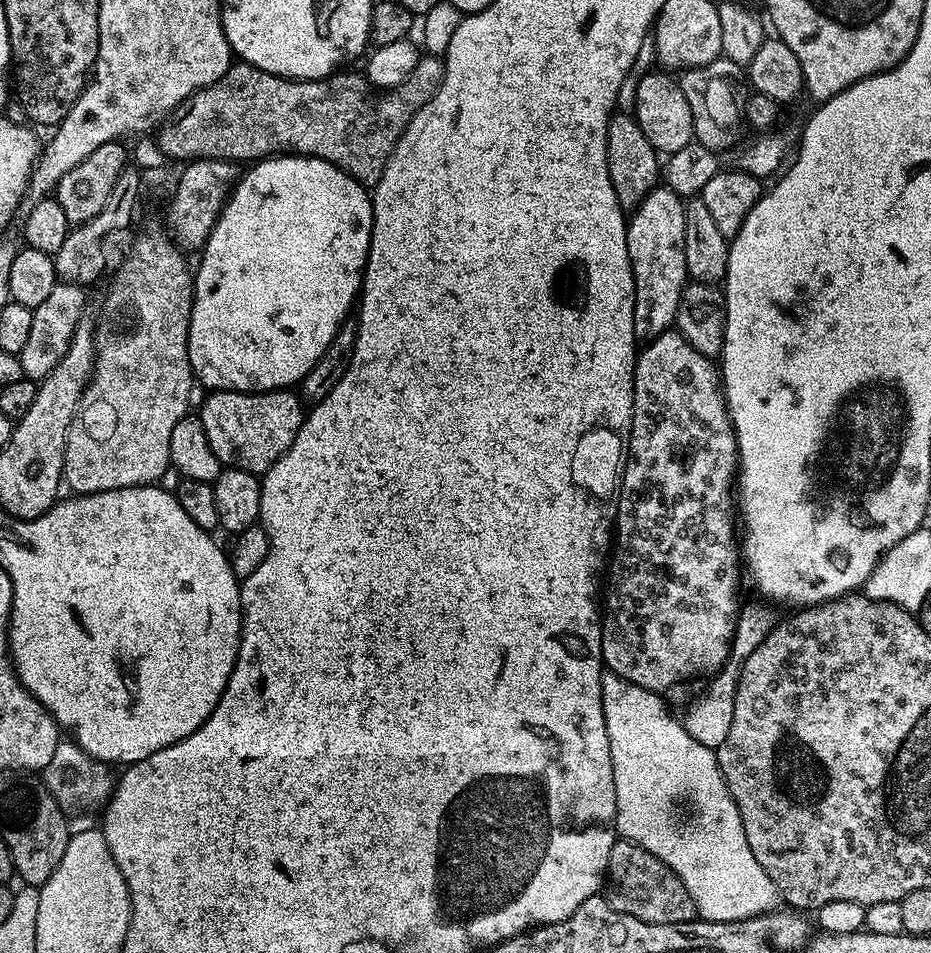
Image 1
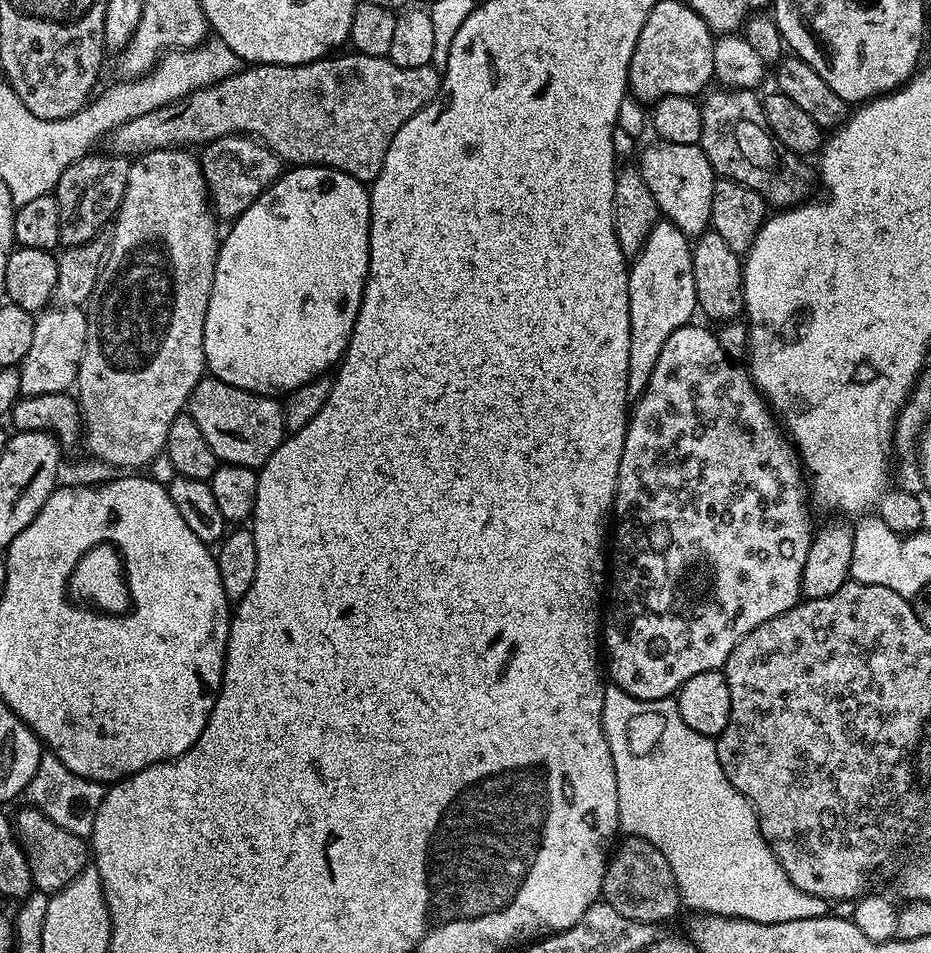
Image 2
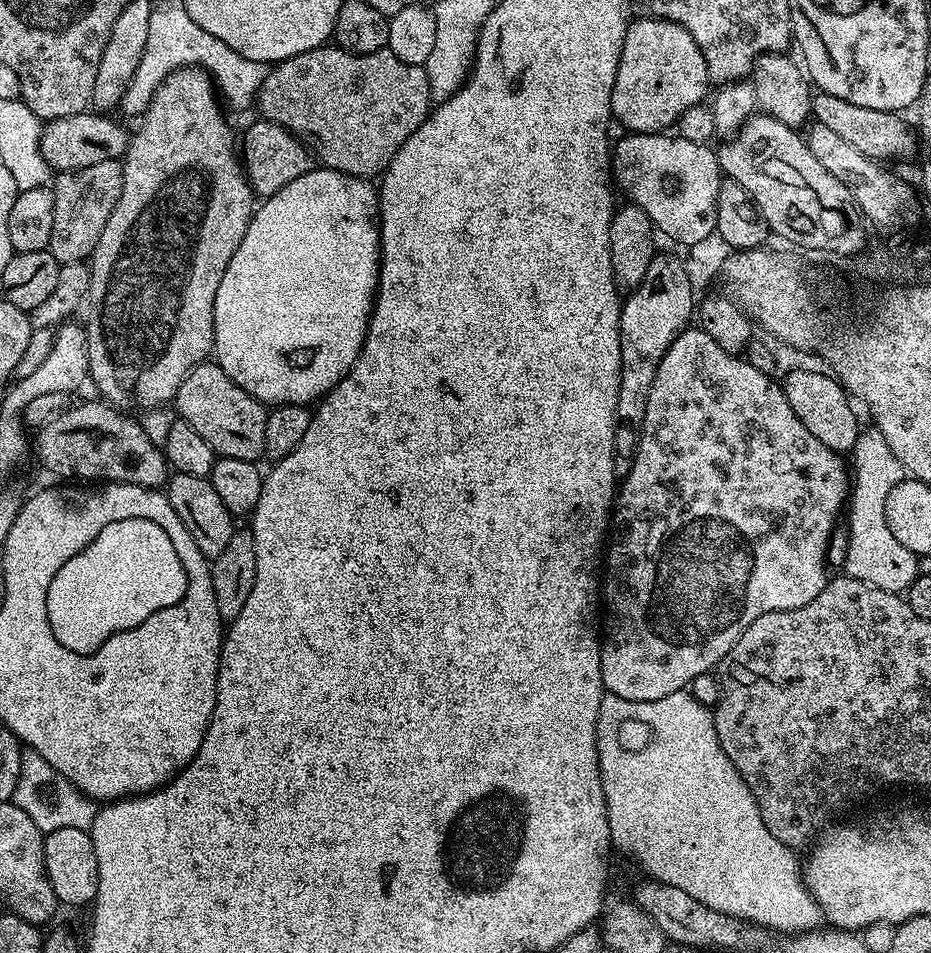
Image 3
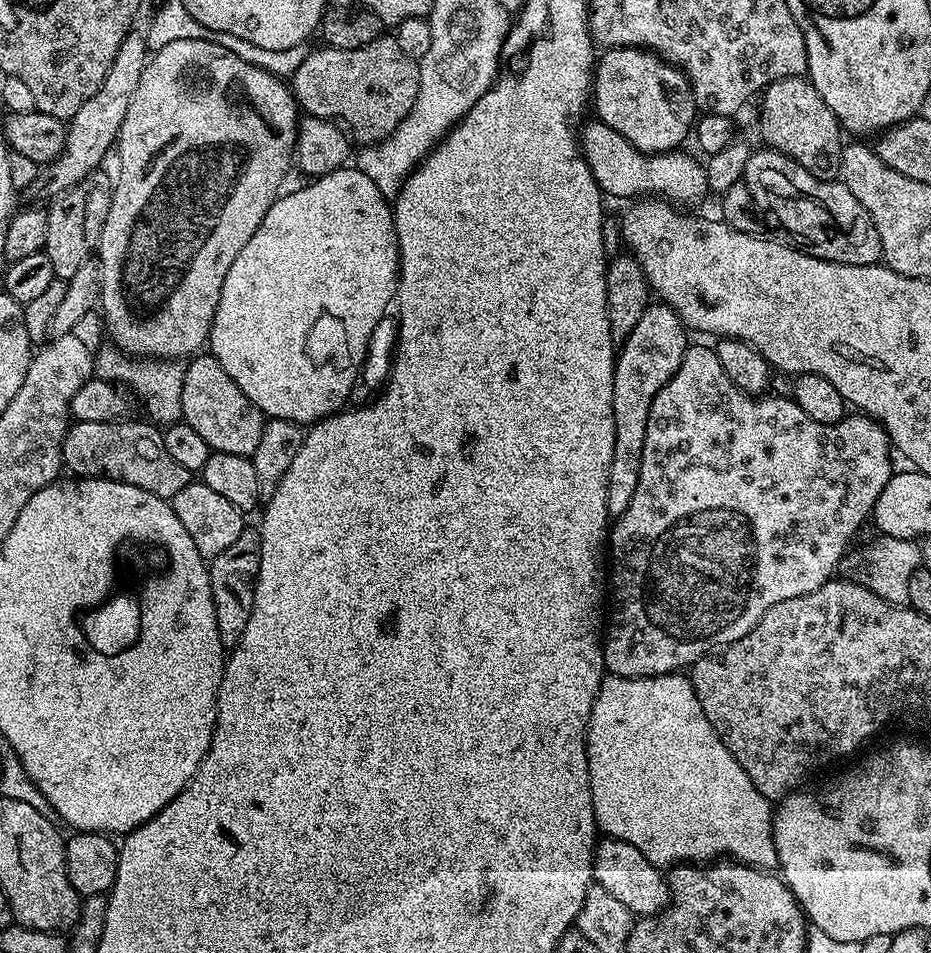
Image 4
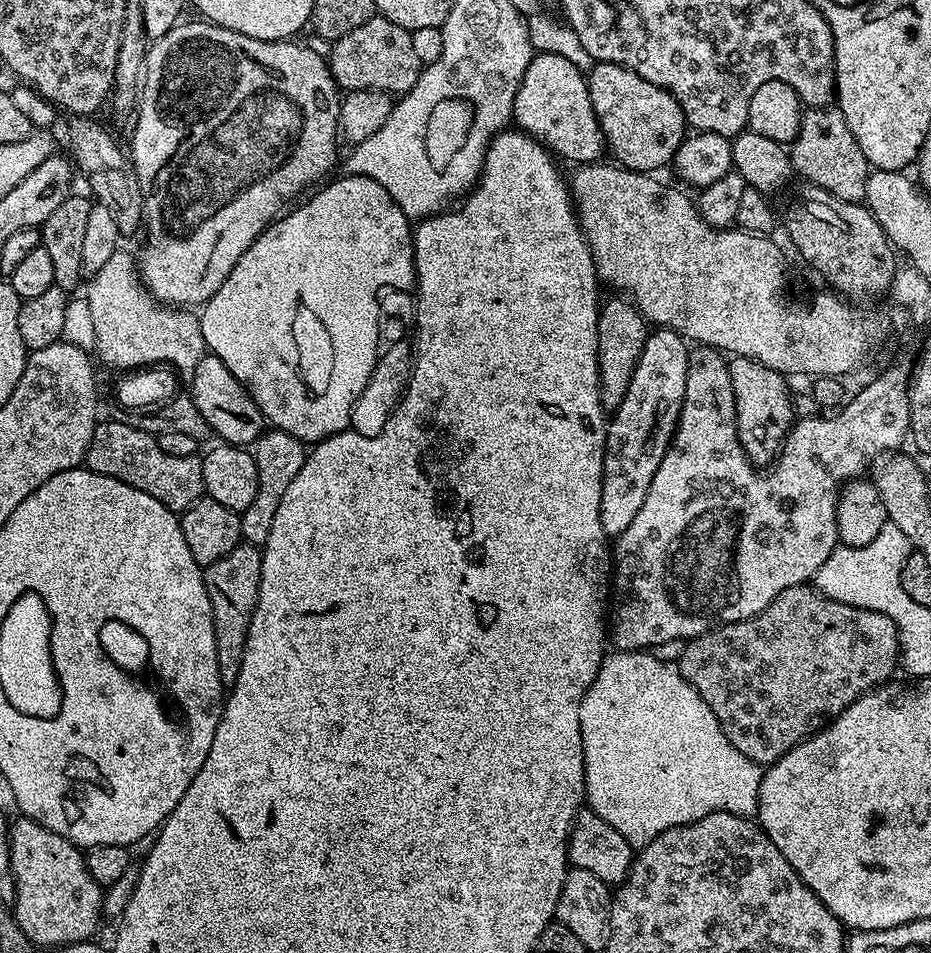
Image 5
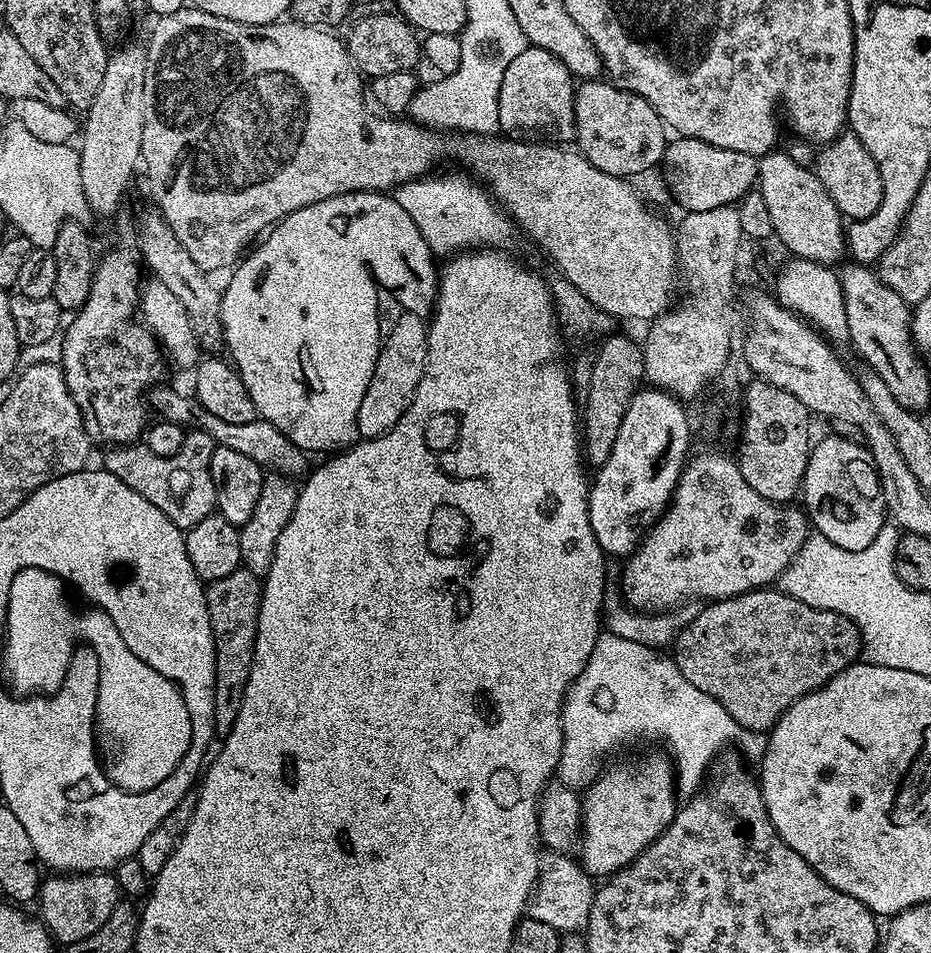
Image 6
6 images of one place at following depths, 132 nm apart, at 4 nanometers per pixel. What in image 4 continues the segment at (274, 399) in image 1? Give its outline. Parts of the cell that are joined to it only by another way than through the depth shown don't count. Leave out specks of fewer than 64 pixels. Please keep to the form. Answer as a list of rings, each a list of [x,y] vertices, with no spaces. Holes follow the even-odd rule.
[[[196,354],[187,361],[182,382],[183,423],[194,426],[201,438],[212,447],[213,452],[238,454],[252,457],[262,438],[265,415],[238,390],[238,382],[222,370],[222,366],[210,354]]]

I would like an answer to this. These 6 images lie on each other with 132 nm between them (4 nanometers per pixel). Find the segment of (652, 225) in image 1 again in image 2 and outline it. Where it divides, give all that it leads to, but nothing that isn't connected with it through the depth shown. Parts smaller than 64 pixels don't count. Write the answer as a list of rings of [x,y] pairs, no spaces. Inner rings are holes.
[[[661,219],[650,230],[646,246],[631,261],[628,273],[630,294],[630,370],[628,371],[629,397],[639,398],[654,374],[658,354],[666,346],[670,334],[684,324],[693,323],[697,315],[694,290],[694,266],[692,265],[690,238],[678,230],[669,220]]]

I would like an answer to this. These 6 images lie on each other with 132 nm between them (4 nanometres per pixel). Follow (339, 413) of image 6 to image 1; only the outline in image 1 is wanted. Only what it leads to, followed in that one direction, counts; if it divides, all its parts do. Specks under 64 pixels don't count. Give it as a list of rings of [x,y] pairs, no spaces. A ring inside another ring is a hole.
[[[285,154],[253,163],[248,173],[237,179],[220,217],[216,220],[210,238],[199,253],[200,265],[194,268],[194,295],[192,297],[192,321],[188,331],[188,353],[192,375],[205,384],[205,389],[217,392],[275,392],[299,385],[314,370],[318,358],[334,342],[337,330],[349,319],[357,303],[364,282],[364,267],[372,241],[372,197],[365,185],[359,184],[330,162],[313,156]]]

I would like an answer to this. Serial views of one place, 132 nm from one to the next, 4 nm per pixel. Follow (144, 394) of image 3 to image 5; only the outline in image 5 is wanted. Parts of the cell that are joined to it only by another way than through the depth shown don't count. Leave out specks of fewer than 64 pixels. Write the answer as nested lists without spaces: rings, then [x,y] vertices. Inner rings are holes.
[[[195,18],[196,20],[185,19],[183,22],[174,25],[168,33],[162,38],[151,41],[150,47],[144,57],[144,71],[142,73],[142,83],[138,89],[138,99],[134,109],[134,117],[136,116],[136,125],[132,128],[132,152],[130,148],[130,163],[132,171],[135,172],[140,189],[144,195],[144,220],[146,221],[146,232],[148,228],[148,256],[139,257],[138,260],[138,276],[143,281],[145,288],[151,292],[153,299],[159,301],[167,306],[192,306],[188,304],[203,305],[210,297],[212,297],[218,289],[222,286],[222,282],[226,282],[226,278],[230,278],[230,270],[234,270],[234,266],[238,266],[238,258],[242,258],[242,254],[246,254],[246,250],[252,243],[264,233],[264,229],[269,224],[273,223],[281,215],[283,206],[287,200],[295,201],[300,191],[303,190],[307,184],[312,184],[315,180],[323,181],[328,171],[332,167],[337,167],[338,156],[336,160],[336,140],[338,144],[338,137],[341,135],[342,129],[340,126],[340,102],[342,99],[342,89],[336,83],[336,79],[332,77],[331,70],[328,69],[328,61],[325,57],[314,54],[314,50],[310,50],[303,43],[292,44],[291,39],[287,40],[259,40],[258,38],[250,38],[246,34],[238,34],[229,28],[223,28],[217,24],[209,24],[203,18]]]

